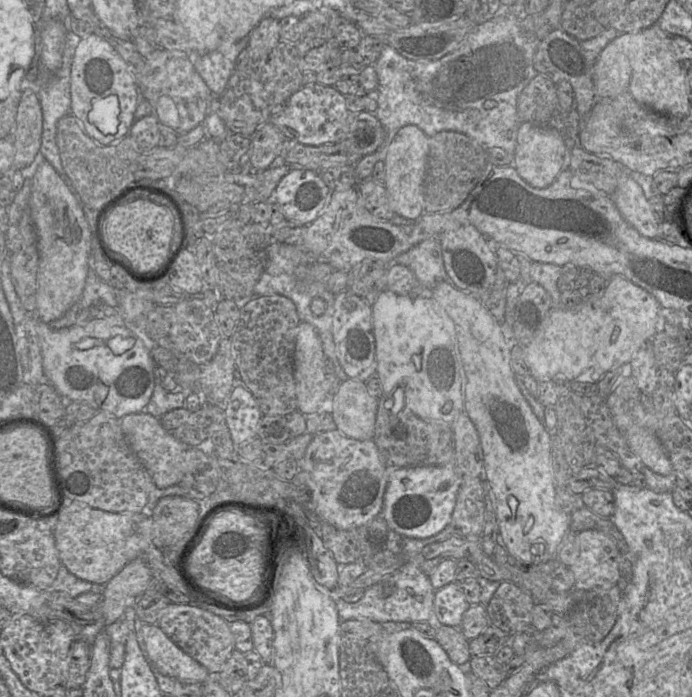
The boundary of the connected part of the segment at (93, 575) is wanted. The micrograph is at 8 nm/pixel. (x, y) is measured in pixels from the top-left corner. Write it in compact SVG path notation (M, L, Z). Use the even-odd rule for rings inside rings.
M72 501L64 505L54 529L60 562L79 579L105 585L152 543L150 513L112 513Z

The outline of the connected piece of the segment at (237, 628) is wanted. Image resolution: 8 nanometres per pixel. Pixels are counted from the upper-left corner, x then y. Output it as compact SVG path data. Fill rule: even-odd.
M170 603L163 610L158 626L186 654L211 674L219 674L234 649L247 653L254 649L251 624L245 621L227 623L221 617L194 605Z

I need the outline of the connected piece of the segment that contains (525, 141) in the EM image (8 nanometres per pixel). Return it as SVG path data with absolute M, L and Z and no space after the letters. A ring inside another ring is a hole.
M532 122L520 123L513 166L527 183L535 188L549 187L563 169L569 169L570 161L571 150L560 131Z

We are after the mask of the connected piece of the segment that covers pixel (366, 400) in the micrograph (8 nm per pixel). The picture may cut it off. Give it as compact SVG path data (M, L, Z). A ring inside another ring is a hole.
M342 381L332 401L331 414L338 430L357 440L373 439L378 399L371 395L364 381Z

